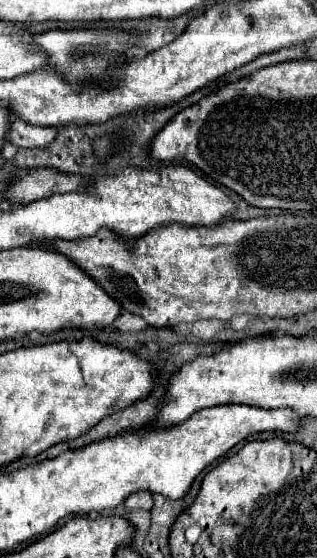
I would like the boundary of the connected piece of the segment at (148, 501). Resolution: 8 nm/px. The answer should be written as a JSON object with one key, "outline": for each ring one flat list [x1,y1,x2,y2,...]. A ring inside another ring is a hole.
{"outline":[[136,492,136,494,130,494,126,498,126,508,128,510,138,510,138,508,144,508,144,510,152,510,154,506,154,498,150,492]]}

